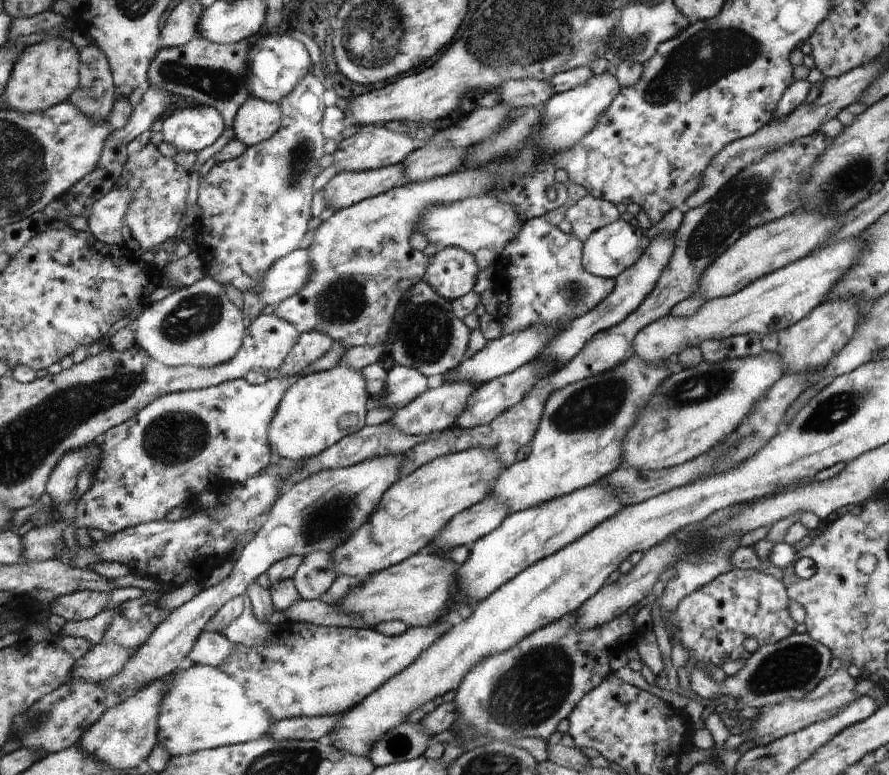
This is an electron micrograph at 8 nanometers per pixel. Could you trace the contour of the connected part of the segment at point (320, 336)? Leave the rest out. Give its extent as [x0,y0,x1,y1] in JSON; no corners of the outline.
[279,331,333,377]

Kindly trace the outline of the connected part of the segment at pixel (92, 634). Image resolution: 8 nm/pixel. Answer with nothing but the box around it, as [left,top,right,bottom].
[60,610,113,645]

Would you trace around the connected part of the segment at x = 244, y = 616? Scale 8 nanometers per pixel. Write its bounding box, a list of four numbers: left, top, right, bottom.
[221,594,276,646]

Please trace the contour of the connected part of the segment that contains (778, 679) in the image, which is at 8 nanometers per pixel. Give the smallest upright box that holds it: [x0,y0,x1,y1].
[689,632,832,709]

